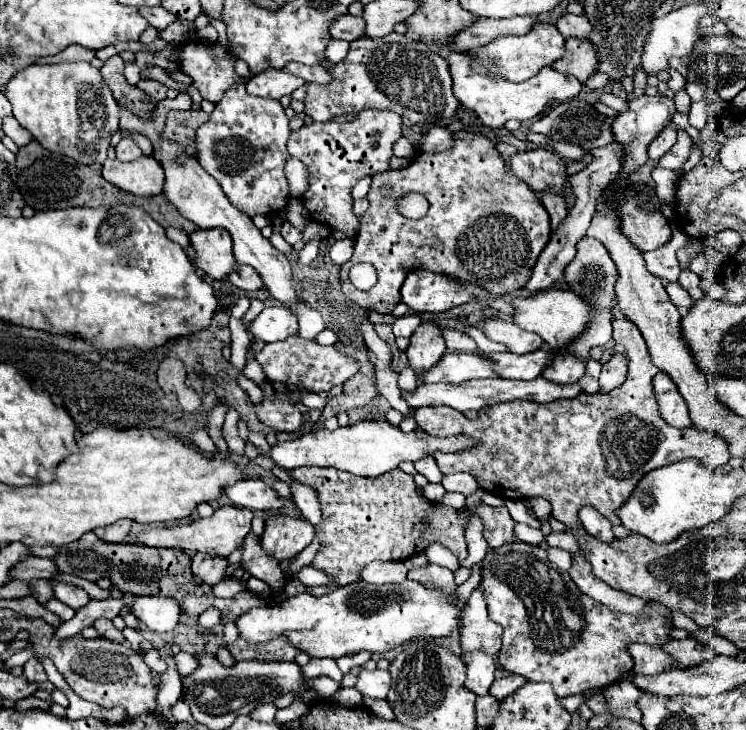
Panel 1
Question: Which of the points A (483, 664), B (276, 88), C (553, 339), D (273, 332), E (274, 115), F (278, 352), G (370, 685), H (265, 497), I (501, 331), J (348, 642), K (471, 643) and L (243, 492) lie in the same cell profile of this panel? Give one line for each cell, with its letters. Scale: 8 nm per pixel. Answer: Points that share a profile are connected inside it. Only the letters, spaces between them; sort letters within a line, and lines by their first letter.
A
B
C
D
E
F
G
H L
I
J
K

